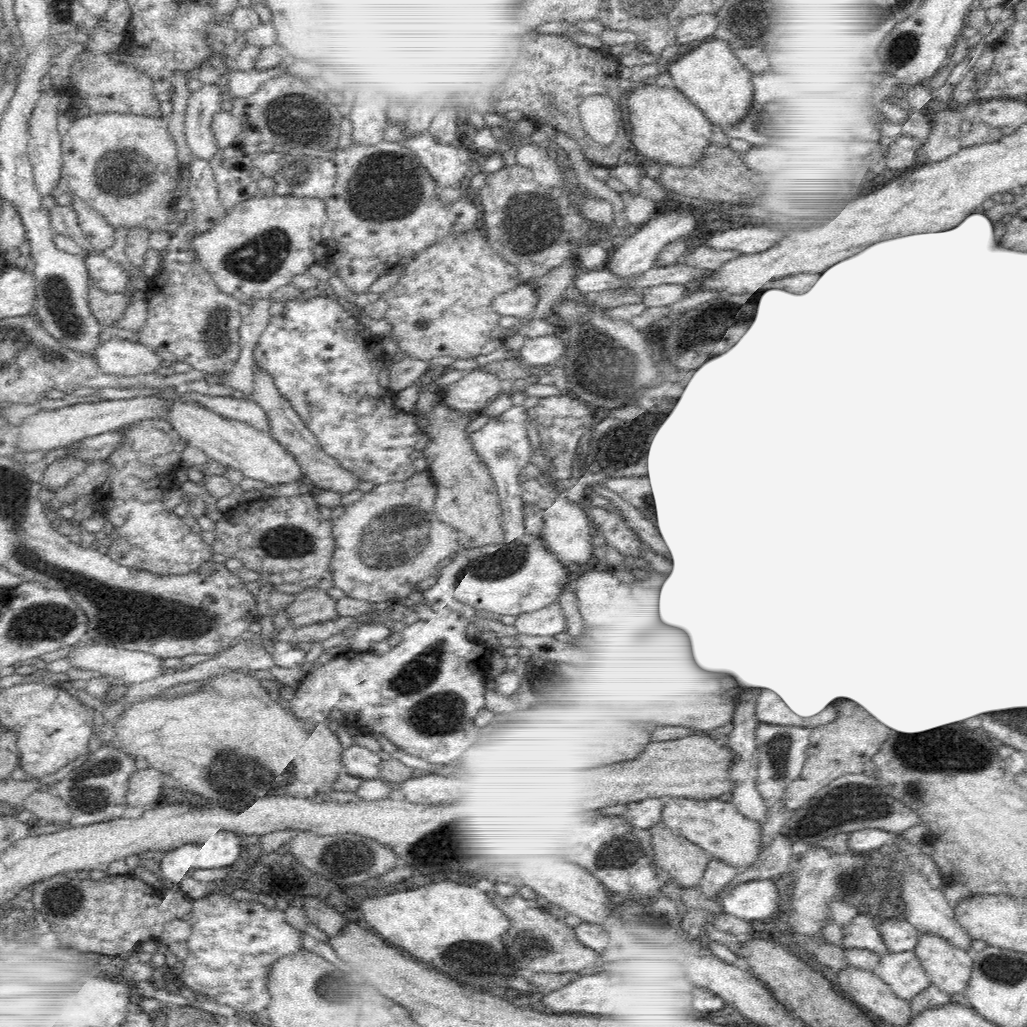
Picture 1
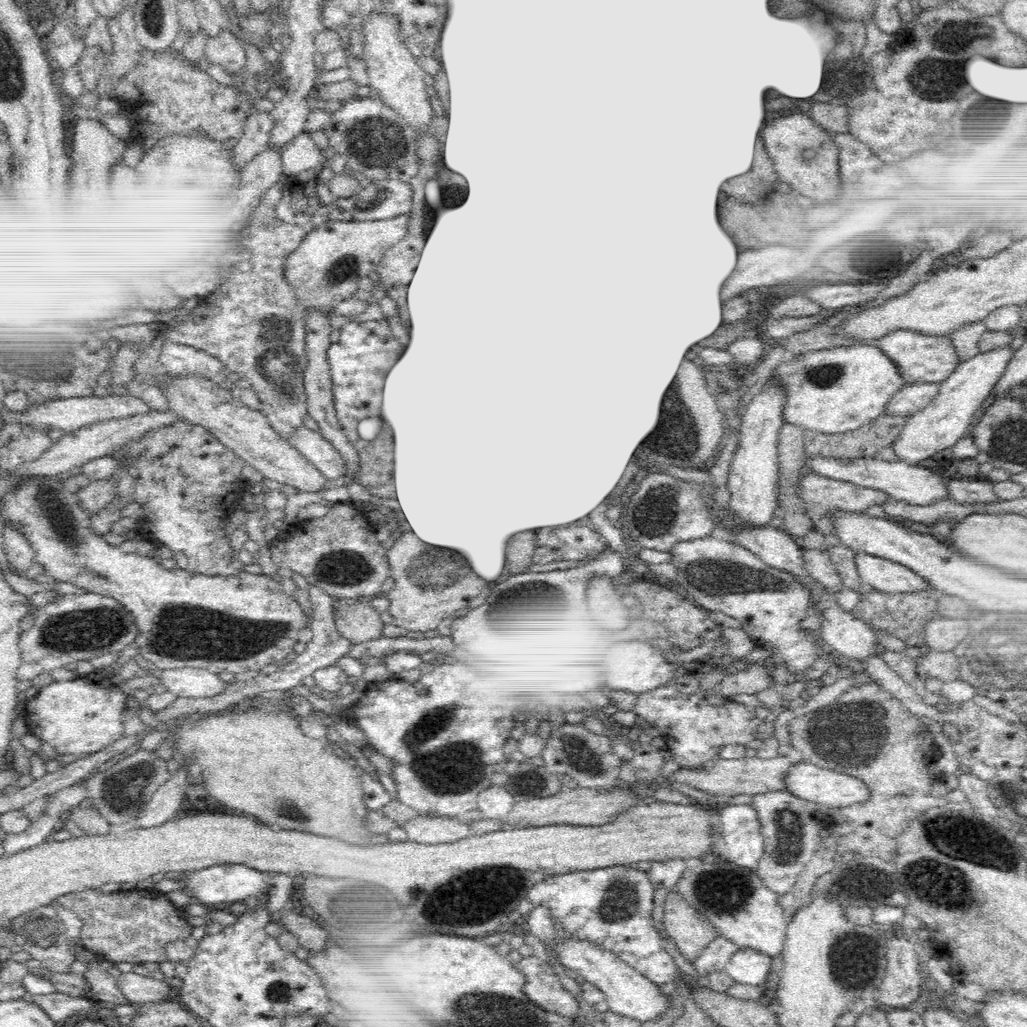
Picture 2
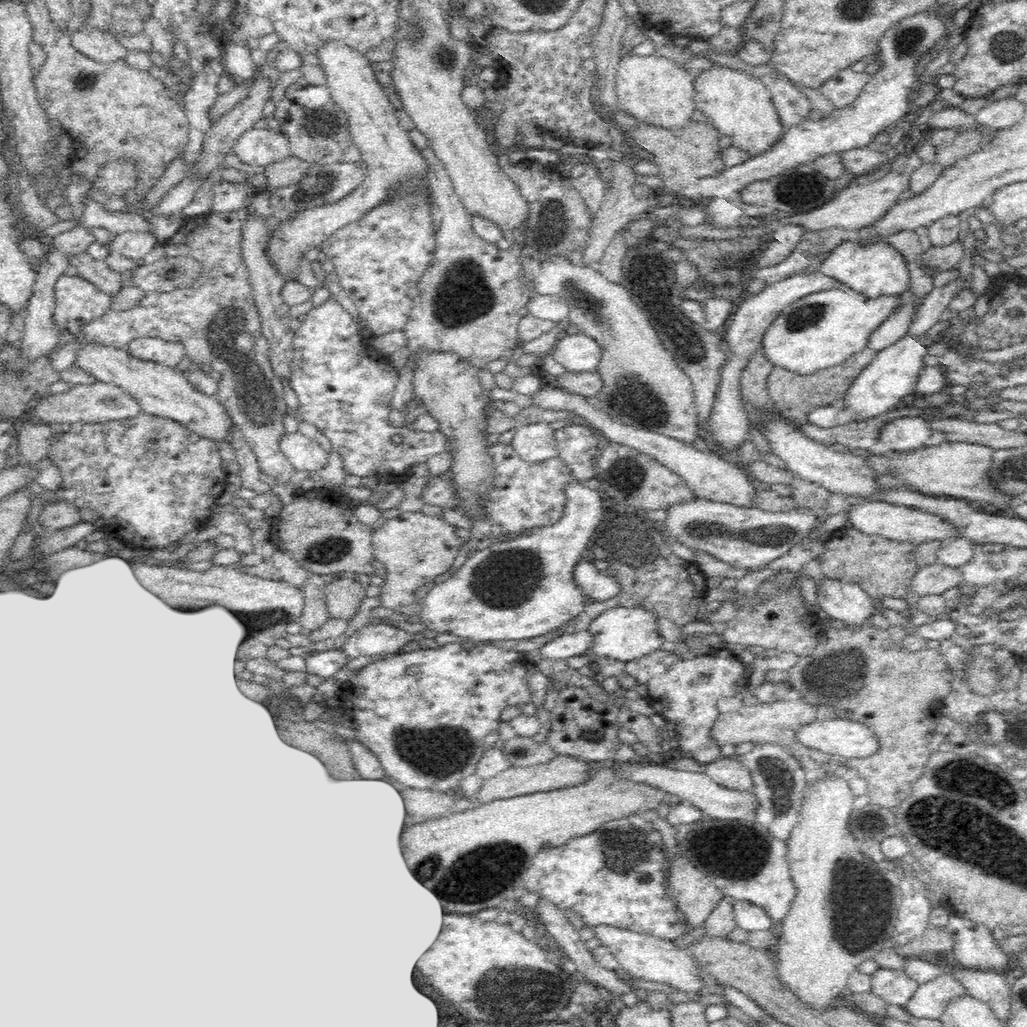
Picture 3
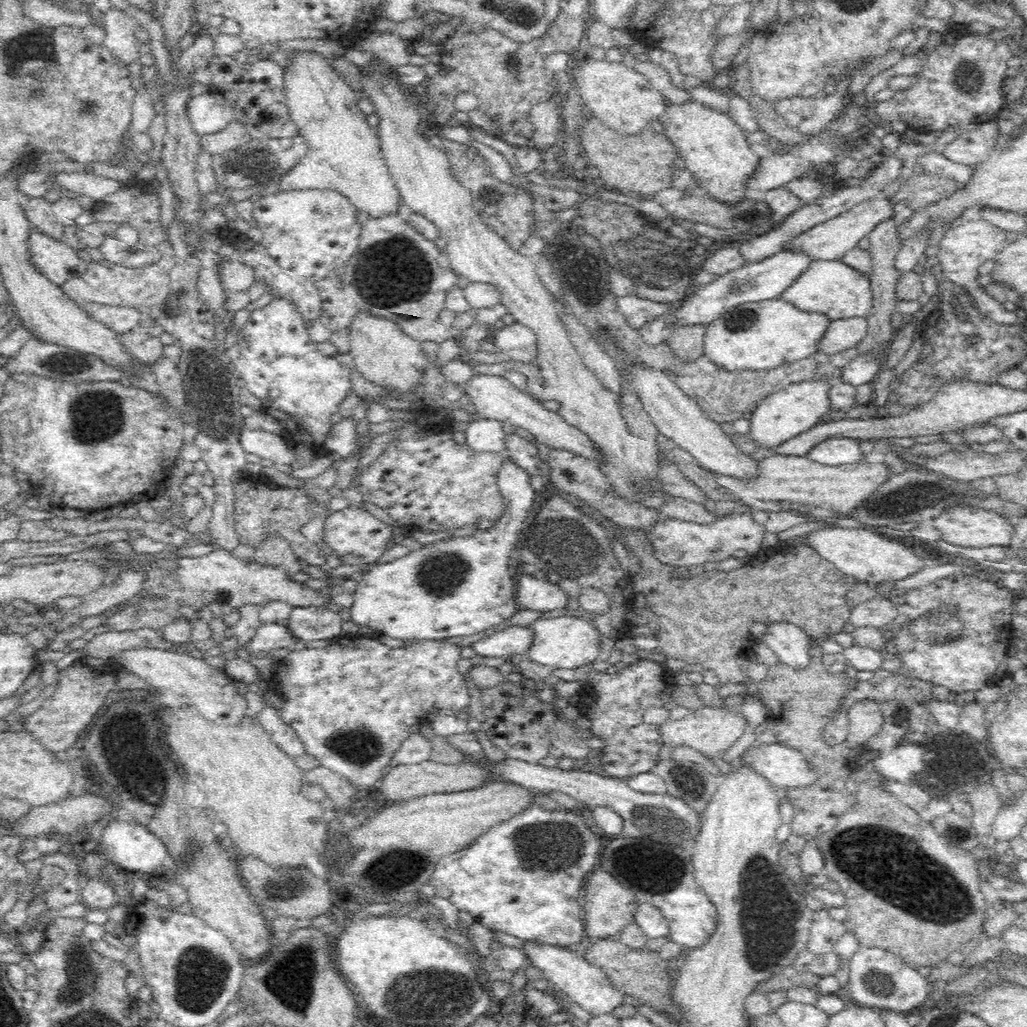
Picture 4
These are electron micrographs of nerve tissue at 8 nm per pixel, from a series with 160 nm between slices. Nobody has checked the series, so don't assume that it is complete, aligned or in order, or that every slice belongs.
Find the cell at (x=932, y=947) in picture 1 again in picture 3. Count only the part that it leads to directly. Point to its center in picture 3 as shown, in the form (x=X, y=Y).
(x=968, y=1022)

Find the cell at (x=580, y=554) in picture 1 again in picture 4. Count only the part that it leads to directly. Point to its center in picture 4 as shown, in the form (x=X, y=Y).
(x=534, y=593)

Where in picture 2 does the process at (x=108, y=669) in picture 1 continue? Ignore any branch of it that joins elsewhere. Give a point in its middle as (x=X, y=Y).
(x=185, y=683)

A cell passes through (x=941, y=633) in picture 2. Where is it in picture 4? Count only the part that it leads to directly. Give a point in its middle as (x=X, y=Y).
(x=878, y=613)

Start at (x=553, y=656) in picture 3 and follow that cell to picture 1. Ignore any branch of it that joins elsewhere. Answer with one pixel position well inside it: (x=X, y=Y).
(x=550, y=621)

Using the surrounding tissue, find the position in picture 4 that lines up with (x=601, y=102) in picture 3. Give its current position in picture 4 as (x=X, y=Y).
(x=564, y=109)

